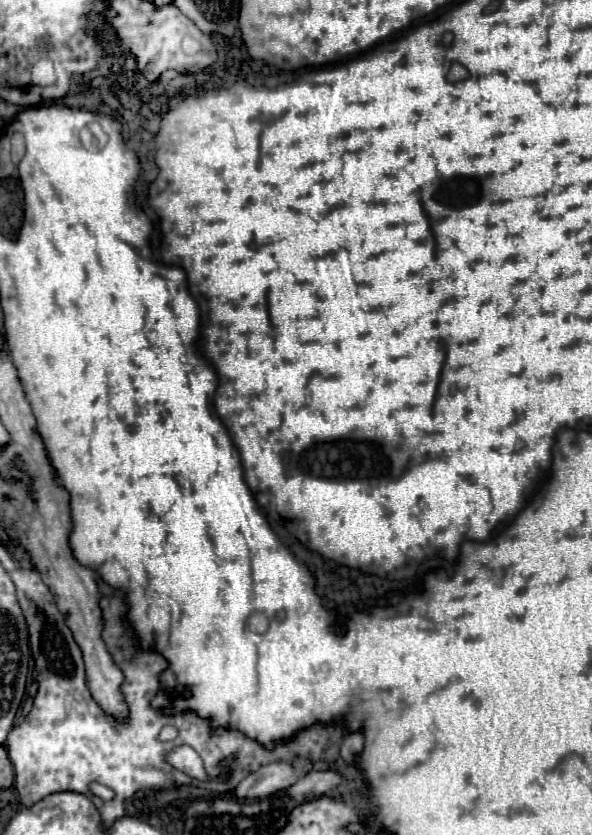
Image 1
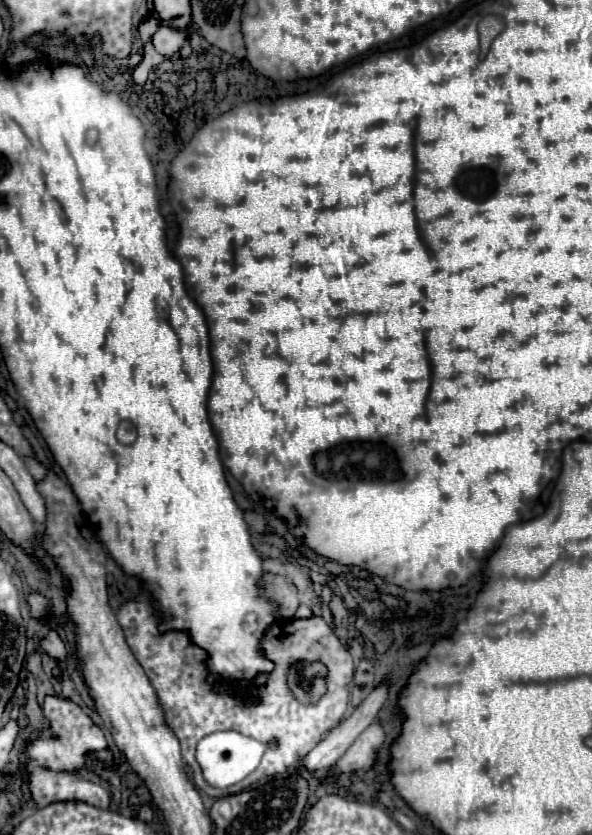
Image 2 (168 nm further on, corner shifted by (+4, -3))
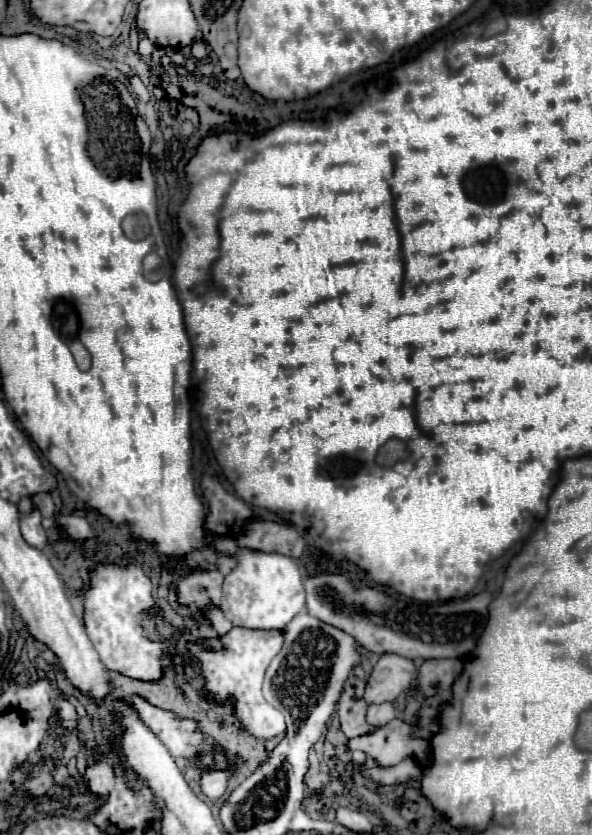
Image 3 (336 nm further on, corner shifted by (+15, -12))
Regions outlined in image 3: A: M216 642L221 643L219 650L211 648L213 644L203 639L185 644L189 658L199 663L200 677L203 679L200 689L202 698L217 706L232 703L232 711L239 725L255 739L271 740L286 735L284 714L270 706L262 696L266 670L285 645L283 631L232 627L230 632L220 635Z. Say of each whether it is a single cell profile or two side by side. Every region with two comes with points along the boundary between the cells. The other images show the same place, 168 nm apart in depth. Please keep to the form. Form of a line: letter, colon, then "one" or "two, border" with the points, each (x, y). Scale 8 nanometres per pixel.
A: one

